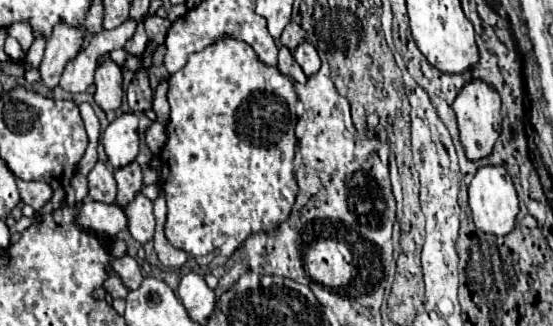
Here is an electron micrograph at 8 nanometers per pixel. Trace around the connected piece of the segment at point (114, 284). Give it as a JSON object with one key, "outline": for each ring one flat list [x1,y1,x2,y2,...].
{"outline":[[109,277,105,283,103,283,105,291,111,295,111,297,125,297,129,293,129,289,123,285,123,281,119,277]]}

